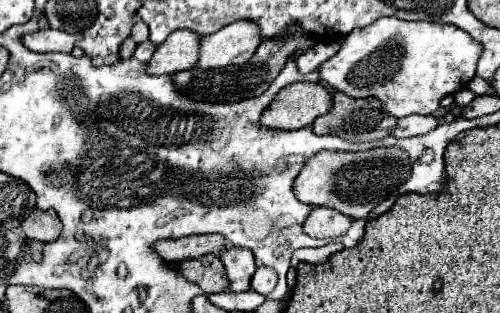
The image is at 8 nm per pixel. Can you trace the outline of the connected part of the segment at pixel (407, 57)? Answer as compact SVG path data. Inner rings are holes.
M378 18L370 26L352 30L340 50L326 60L320 70L320 80L324 80L330 88L344 92L352 98L378 98L382 108L396 116L410 116L410 114L434 114L440 108L440 100L448 94L454 94L468 84L476 74L476 58L480 58L480 44L472 42L464 30L452 24L438 24L438 22L406 22L398 18Z

